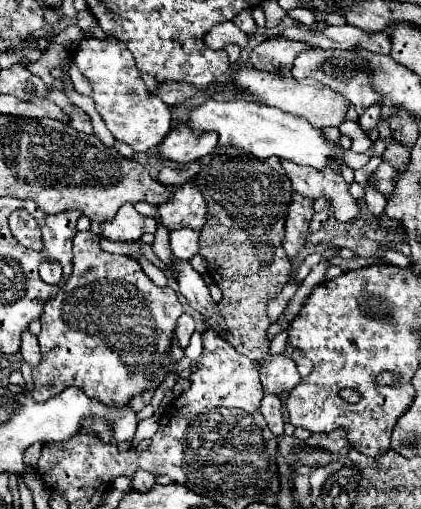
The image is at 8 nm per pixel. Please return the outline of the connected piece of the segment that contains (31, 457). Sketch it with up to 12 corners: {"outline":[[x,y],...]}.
{"outline":[[35,443],[24,453],[24,462],[36,469],[43,445]]}

